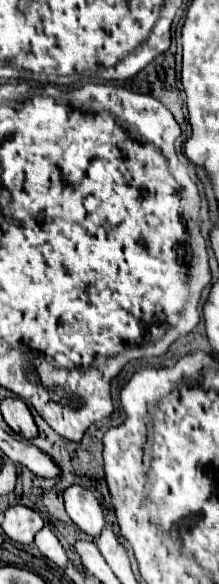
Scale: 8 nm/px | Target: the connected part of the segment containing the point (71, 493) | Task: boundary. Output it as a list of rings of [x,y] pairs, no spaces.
[[[77,484],[69,486],[65,490],[65,508],[67,508],[69,518],[81,532],[93,538],[99,538],[105,526],[105,516],[103,516],[99,500],[89,490]]]

